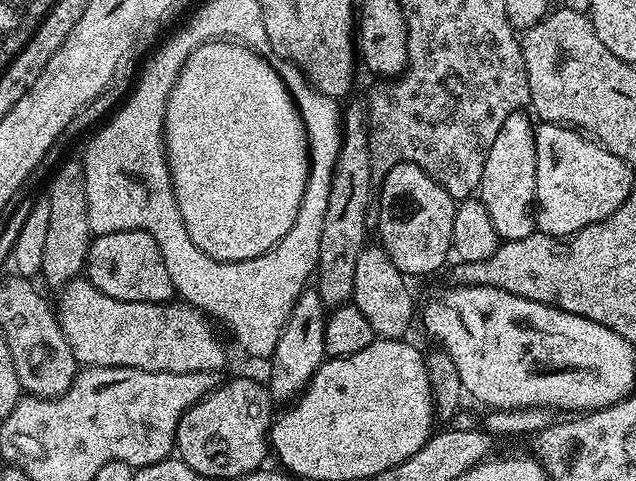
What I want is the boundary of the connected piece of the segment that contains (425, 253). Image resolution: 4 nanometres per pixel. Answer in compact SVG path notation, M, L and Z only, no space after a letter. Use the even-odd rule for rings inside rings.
M401 162L391 168L380 183L376 194L380 245L388 252L392 264L404 275L434 274L452 254L452 220L456 200L411 162Z

